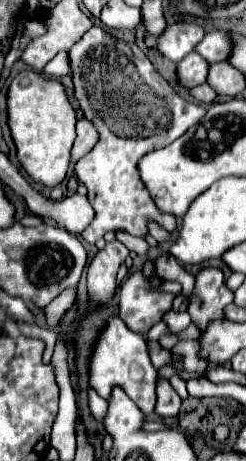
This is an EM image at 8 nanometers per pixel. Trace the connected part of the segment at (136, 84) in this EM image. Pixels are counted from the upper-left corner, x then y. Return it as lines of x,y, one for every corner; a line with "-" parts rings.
94,25
88,33
84,33
82,41
78,41
78,45
72,45
68,49
68,61
70,61
72,83
74,83
74,99
80,107
80,111
84,113
84,117
98,129
98,135
100,135
98,145
94,145
94,149
86,157
76,161
76,165
74,165
78,179
88,189
90,205
96,211
94,221
82,231
82,239
86,243
94,245
98,239
104,237
106,231
114,231
114,229
126,229
130,235
144,237
148,233
146,219
154,219
166,231
174,231
176,229
176,217
158,213
154,201
150,199
146,187
142,185
142,181
138,177
136,163
138,163
138,157
142,157
144,153
148,153
152,149
160,149
160,147
168,145
170,141
174,141
176,137
184,135
196,121
200,121
206,115
206,109
202,105
184,101
162,79
162,75
152,67
150,59
142,53
142,49
138,45
124,43
122,39
110,35
102,27

